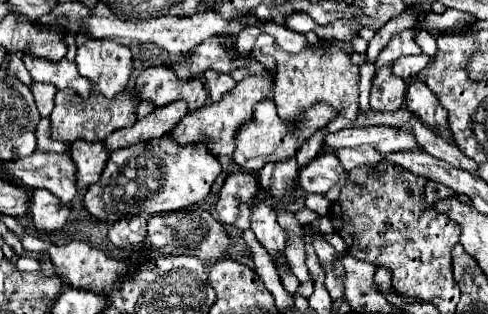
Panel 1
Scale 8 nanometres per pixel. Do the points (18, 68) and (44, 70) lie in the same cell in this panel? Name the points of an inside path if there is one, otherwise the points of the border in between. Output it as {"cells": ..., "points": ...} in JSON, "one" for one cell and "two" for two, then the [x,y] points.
{"cells":"two","points":[[23,54],[23,62],[25,63],[25,66],[27,67],[27,70],[29,71],[29,74],[31,75],[31,78],[34,81]]}

